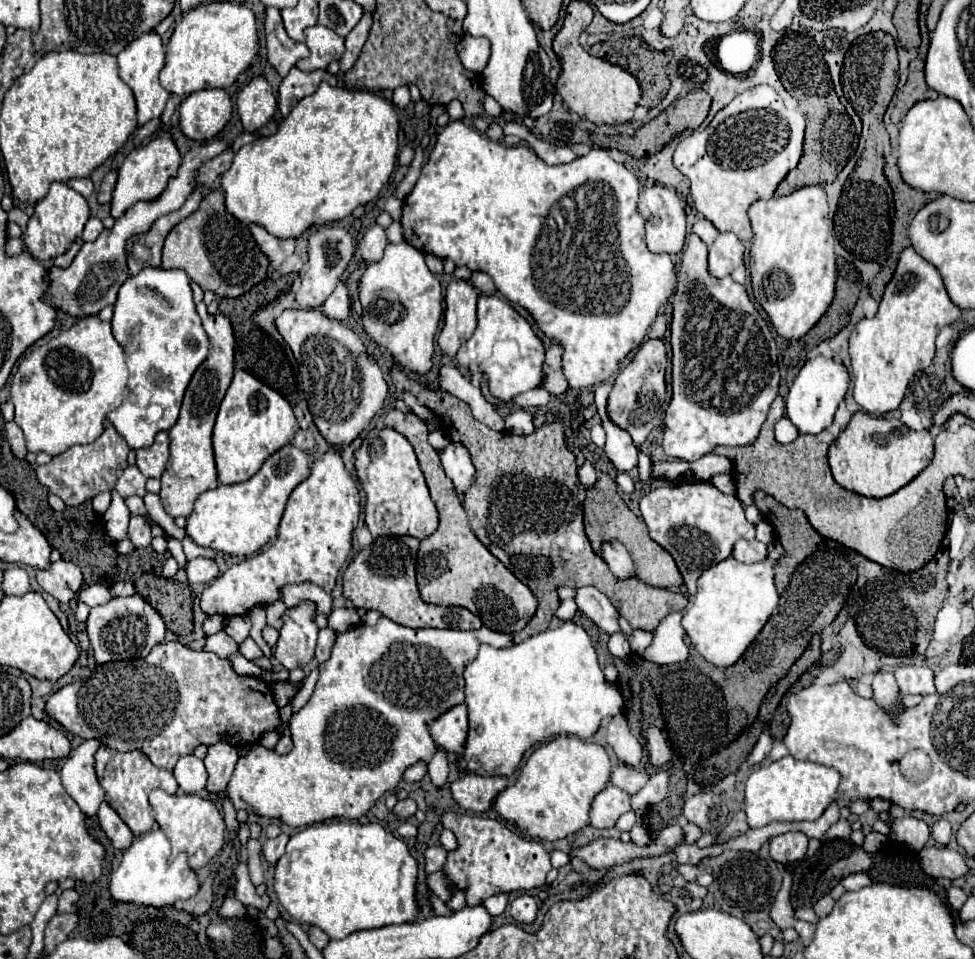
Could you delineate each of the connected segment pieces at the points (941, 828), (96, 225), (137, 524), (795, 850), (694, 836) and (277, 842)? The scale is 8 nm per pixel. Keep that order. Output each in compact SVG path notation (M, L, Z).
M940 818L940 820L932 826L932 836L934 836L934 840L936 840L938 844L942 844L942 846L948 844L950 834L952 834L952 830L950 830L950 822L944 820L944 818Z
M90 218L90 220L86 222L86 226L84 226L84 234L82 234L82 240L84 240L84 242L94 242L102 230L104 230L102 222L100 222L98 218Z
M132 516L130 518L130 528L128 528L128 538L134 542L136 548L150 546L150 542L152 542L152 528L150 528L148 518Z
M786 832L770 840L770 856L778 864L790 864L804 858L808 848L808 838L802 832Z
M680 820L680 828L682 828L684 844L696 844L698 838L702 836L702 830L696 824L690 824L688 820Z
M280 834L278 838L274 840L266 840L264 846L262 846L262 856L266 862L270 864L276 864L278 858L284 854L284 846L288 842L288 834Z

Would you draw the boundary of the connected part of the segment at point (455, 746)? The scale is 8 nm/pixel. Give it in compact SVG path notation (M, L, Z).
M458 704L450 708L448 712L440 714L432 724L430 724L430 736L432 740L444 748L446 752L462 752L462 744L466 740L466 706Z

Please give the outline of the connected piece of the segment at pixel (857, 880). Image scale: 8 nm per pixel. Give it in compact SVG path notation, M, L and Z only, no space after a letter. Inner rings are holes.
M858 872L858 874L846 876L840 884L842 884L846 890L860 890L860 888L864 888L864 886L872 886L872 880L868 878L868 874Z

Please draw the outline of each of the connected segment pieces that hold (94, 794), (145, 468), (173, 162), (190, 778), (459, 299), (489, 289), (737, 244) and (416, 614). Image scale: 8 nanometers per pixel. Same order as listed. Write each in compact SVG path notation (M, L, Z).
M86 740L72 752L60 770L62 786L86 816L96 816L98 806L104 800L104 792L94 770L94 752L98 746L98 740Z
M158 432L152 446L136 450L136 468L146 478L160 478L166 462L168 462L168 434L166 432Z
M170 134L156 138L148 146L132 150L126 156L122 168L118 170L118 182L116 182L116 188L112 192L112 202L110 202L112 204L112 208L110 208L112 218L124 216L126 210L130 210L130 206L134 206L138 202L152 202L152 200L160 198L160 194L168 186L168 180L176 176L180 164L182 164L182 158L180 158Z
M194 754L182 756L176 766L174 766L174 778L178 782L178 786L188 792L188 794L198 794L204 790L206 786L206 768L204 762L200 758L196 758Z
M454 280L446 288L444 328L438 336L438 346L444 354L454 356L458 348L472 336L476 328L476 290L466 280Z
M474 272L472 278L470 278L470 282L472 282L472 284L474 284L482 294L494 294L494 292L496 292L494 282L492 282L490 276L484 274L484 272Z
M722 232L708 248L708 272L714 278L728 276L744 262L744 246L732 232Z
M386 536L376 538L370 546L362 548L344 572L344 596L352 600L358 610L378 610L382 616L408 628L456 628L480 630L482 622L466 608L444 608L426 604L416 586L414 564L418 552L418 538L412 536Z

